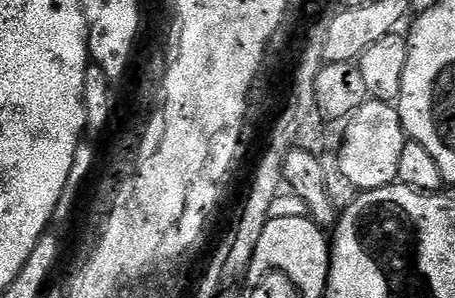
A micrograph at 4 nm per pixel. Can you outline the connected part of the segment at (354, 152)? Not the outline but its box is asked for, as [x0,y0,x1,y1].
[337,100,408,192]

